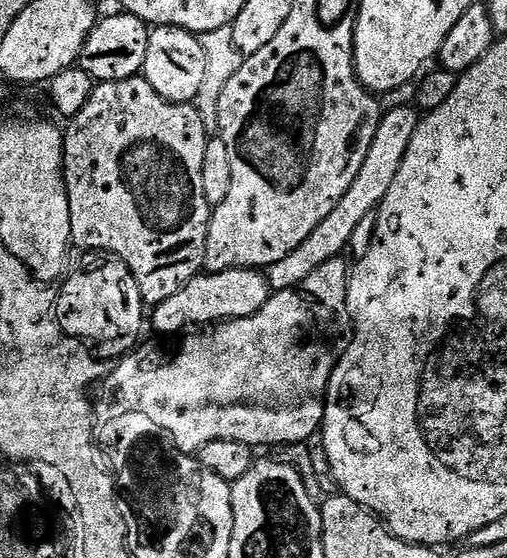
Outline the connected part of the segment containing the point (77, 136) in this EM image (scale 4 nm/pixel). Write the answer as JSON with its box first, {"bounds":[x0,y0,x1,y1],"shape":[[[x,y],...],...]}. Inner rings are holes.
{"bounds":[64,76,213,308],"shape":[[[143,76],[118,80],[117,82],[102,82],[92,87],[92,95],[84,108],[67,123],[64,130],[64,183],[68,189],[70,200],[70,228],[72,229],[71,245],[80,252],[103,252],[118,256],[128,265],[134,280],[138,284],[138,292],[142,296],[145,307],[154,308],[174,292],[182,290],[189,280],[204,270],[206,256],[206,236],[208,221],[212,219],[213,207],[206,200],[206,191],[202,188],[202,156],[206,156],[206,144],[210,131],[204,127],[204,118],[196,111],[197,107],[182,102],[167,102]]]}

